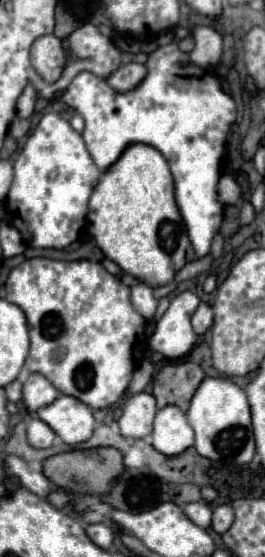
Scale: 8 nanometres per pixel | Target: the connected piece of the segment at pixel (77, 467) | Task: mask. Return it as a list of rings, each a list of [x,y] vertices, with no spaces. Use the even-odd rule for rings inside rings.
[[[94,448],[88,452],[72,450],[58,456],[52,456],[44,462],[44,474],[60,488],[72,490],[76,494],[88,496],[102,496],[108,490],[108,484],[114,478],[120,478],[124,472],[124,458],[116,448]]]

